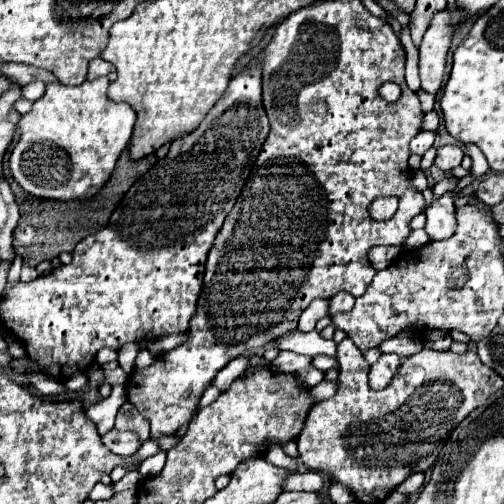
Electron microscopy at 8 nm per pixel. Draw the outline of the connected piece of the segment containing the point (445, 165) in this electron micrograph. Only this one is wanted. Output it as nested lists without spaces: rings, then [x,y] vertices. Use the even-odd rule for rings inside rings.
[[[442,146],[442,148],[438,148],[438,154],[436,154],[436,162],[434,164],[440,170],[448,172],[454,166],[460,166],[462,158],[464,158],[464,152],[462,152],[460,146]]]

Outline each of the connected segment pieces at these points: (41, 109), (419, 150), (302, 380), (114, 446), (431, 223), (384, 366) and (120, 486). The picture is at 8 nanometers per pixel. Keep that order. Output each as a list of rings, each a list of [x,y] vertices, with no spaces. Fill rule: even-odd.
[[[96,78],[92,82],[86,80],[80,86],[48,84],[46,94],[34,102],[32,112],[20,116],[20,136],[10,154],[10,172],[26,192],[52,200],[76,200],[96,196],[98,190],[108,182],[122,150],[130,142],[136,120],[136,112],[128,104],[108,100],[108,84],[108,78]]]
[[[424,130],[424,132],[420,132],[420,134],[410,142],[410,150],[412,150],[414,154],[424,154],[424,152],[434,144],[434,138],[436,138],[436,132]]]
[[[310,366],[308,370],[300,372],[296,378],[298,378],[298,384],[304,384],[304,386],[316,386],[316,384],[320,384],[320,382],[324,380],[324,372],[318,370],[318,368],[314,368],[314,366]]]
[[[110,430],[102,436],[102,444],[118,456],[132,456],[142,446],[138,434],[132,430]]]
[[[446,192],[440,200],[432,202],[426,210],[426,234],[430,240],[448,240],[456,232],[456,206],[454,198],[458,192]]]
[[[382,354],[380,360],[370,368],[370,388],[372,390],[386,388],[394,378],[398,366],[400,366],[400,358],[396,354]]]
[[[137,470],[129,472],[120,481],[114,484],[115,493],[120,493],[122,491],[137,488],[140,483],[142,476]]]

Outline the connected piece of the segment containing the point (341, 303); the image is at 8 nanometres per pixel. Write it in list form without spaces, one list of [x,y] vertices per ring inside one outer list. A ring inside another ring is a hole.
[[[344,292],[332,296],[330,302],[328,302],[328,314],[348,312],[348,310],[352,310],[352,308],[354,308],[354,298],[348,296],[348,294],[344,294]]]

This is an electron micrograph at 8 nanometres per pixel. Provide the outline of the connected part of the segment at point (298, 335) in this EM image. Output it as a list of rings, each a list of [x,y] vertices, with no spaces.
[[[292,330],[276,340],[278,350],[290,350],[296,354],[306,354],[306,356],[316,356],[316,354],[326,354],[326,356],[336,356],[336,343],[334,340],[324,340],[316,330],[312,332],[300,332]]]

